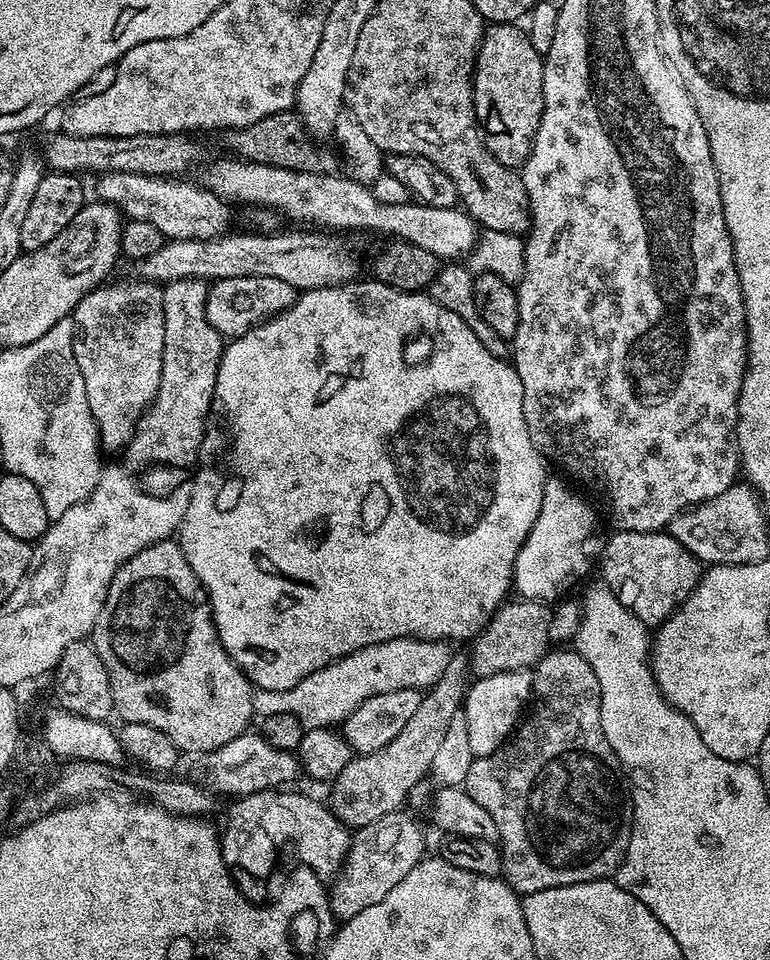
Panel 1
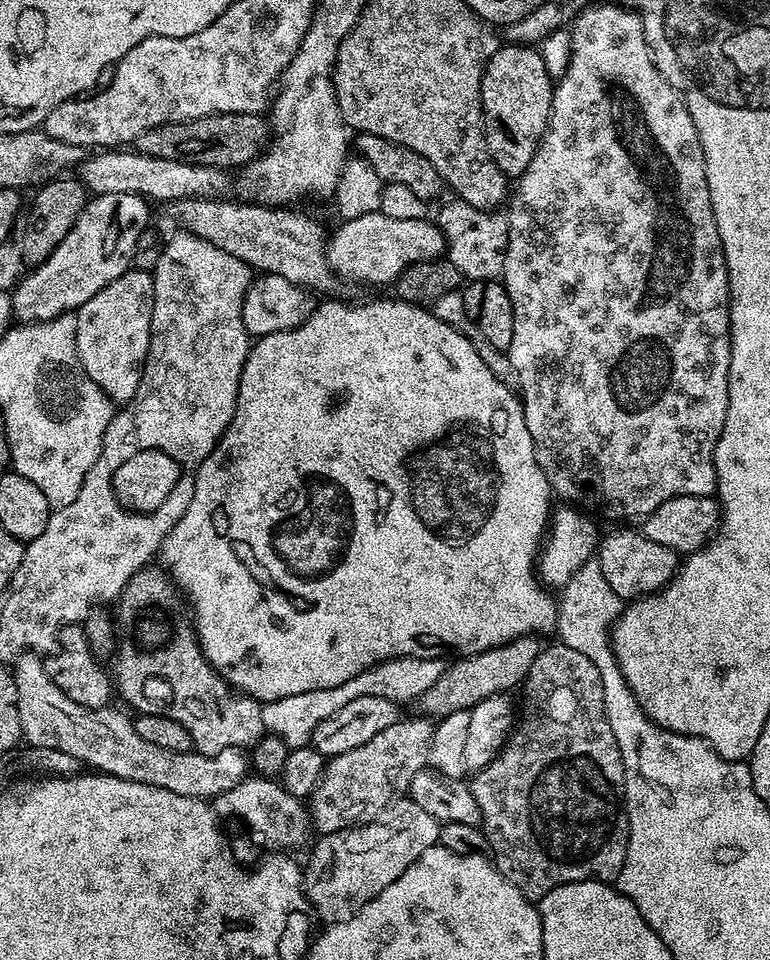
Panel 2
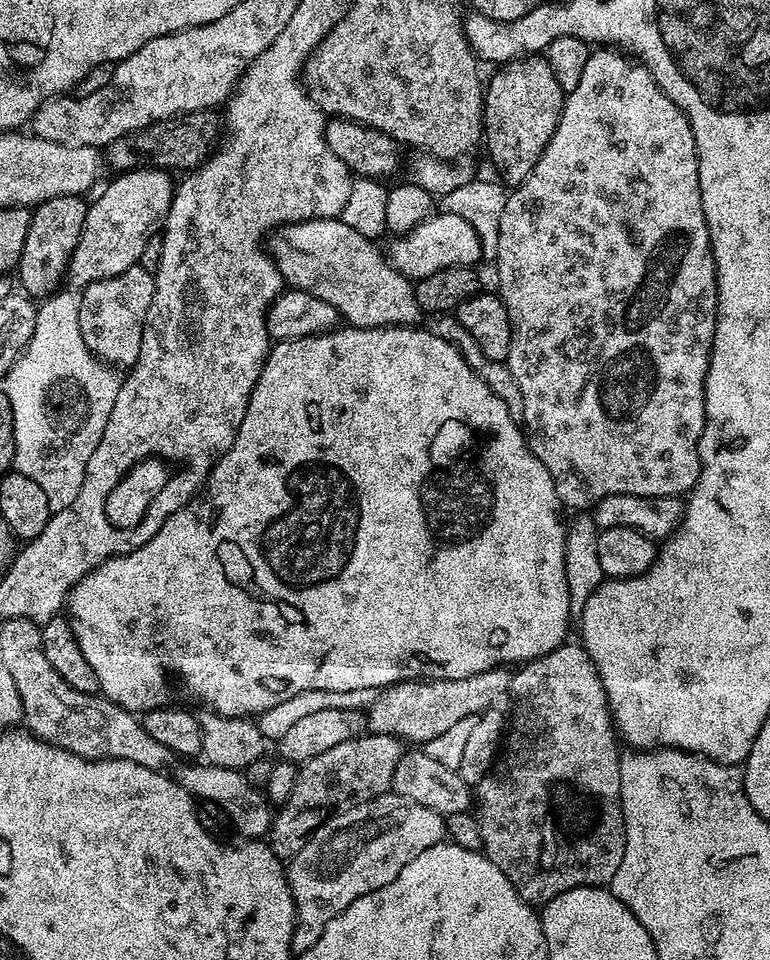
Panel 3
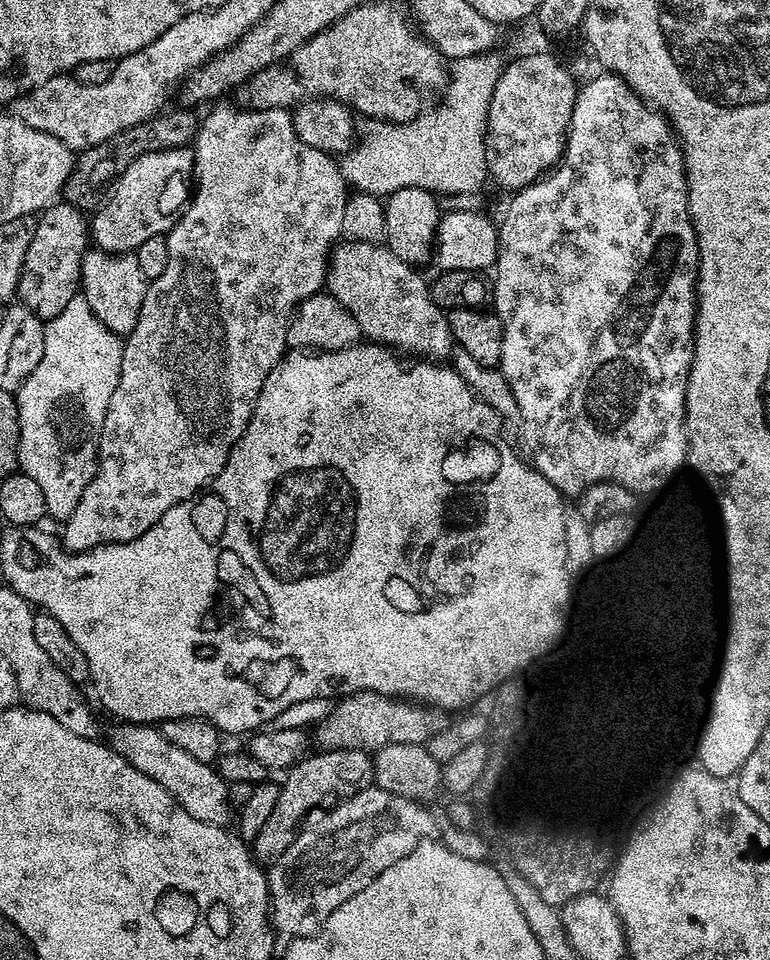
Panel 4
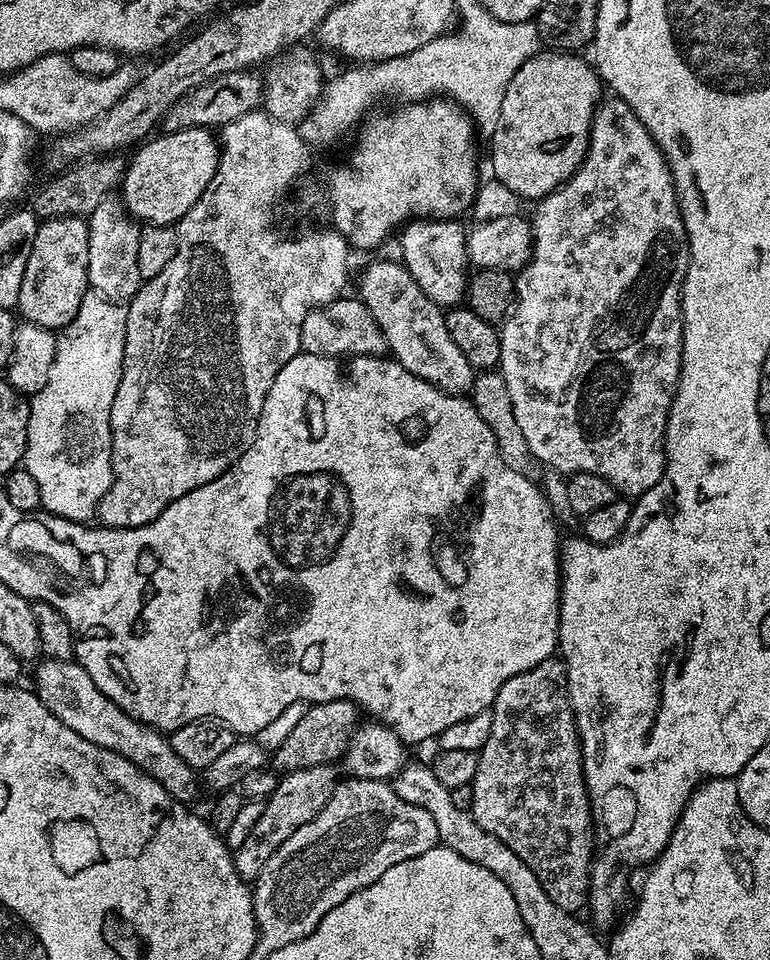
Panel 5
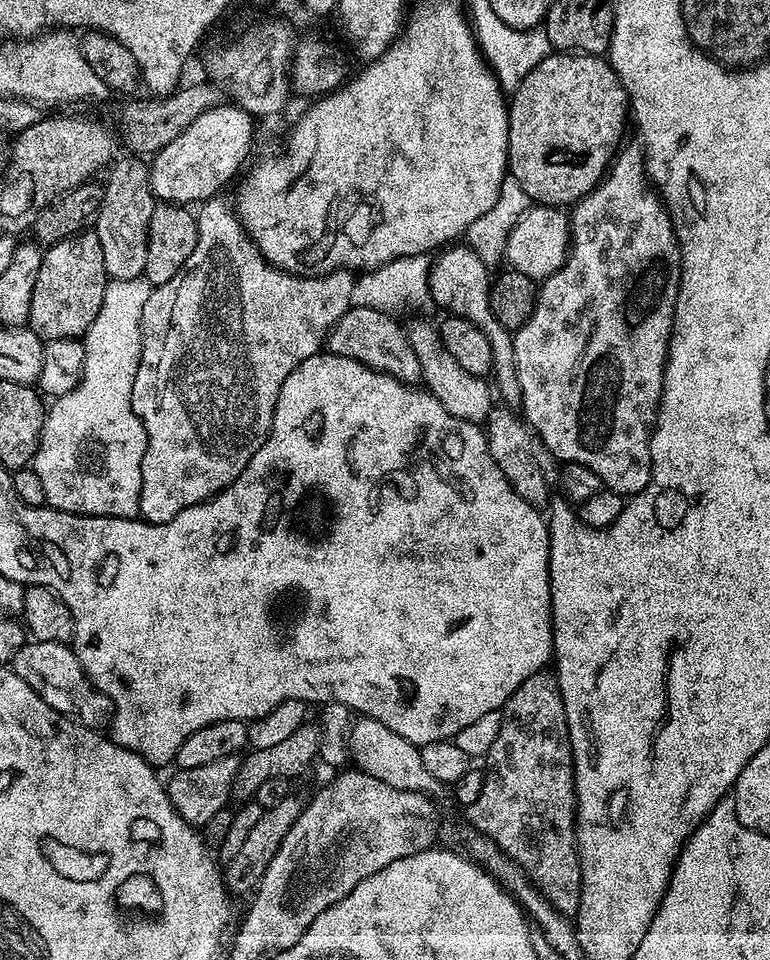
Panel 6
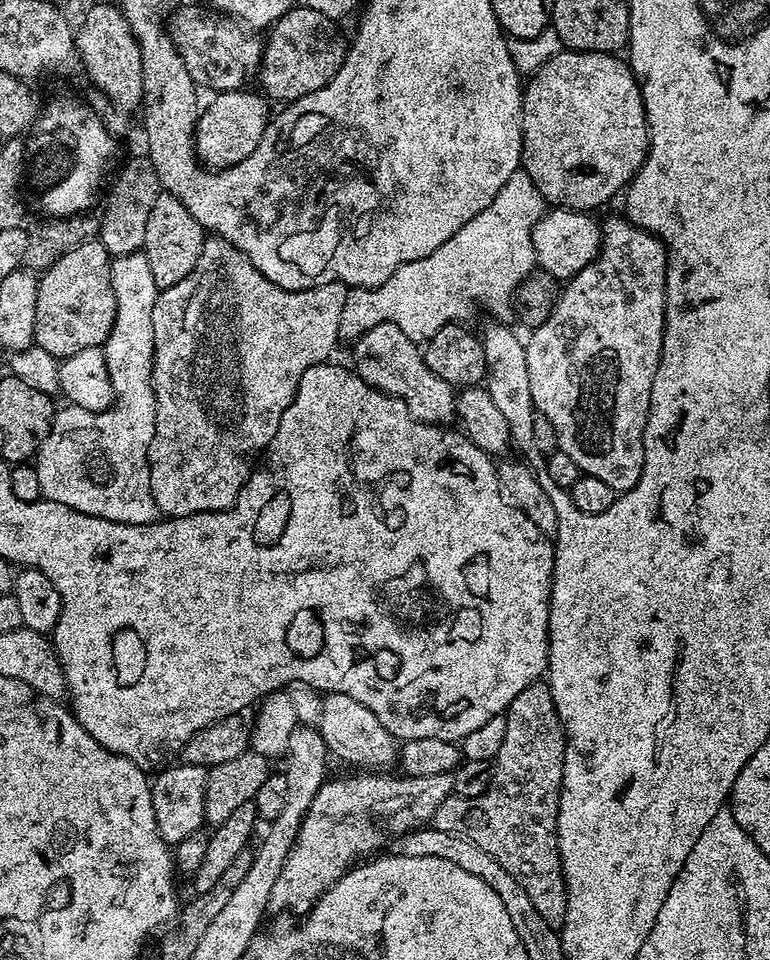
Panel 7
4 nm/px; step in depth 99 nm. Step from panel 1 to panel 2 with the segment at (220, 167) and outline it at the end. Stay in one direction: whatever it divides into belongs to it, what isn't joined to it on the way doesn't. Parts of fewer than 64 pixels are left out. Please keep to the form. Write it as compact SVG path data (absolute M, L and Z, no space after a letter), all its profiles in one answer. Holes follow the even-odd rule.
M100 150L89 155L78 168L79 181L92 196L138 194L152 202L219 197L220 191L230 184L228 176L225 169L212 168L209 164L174 162L174 158L154 158L135 150Z

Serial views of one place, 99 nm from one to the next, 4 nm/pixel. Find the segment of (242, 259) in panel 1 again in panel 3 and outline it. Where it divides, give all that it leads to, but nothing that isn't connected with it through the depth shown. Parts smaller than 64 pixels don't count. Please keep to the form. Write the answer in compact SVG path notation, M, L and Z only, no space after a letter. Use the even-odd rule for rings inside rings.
M437 211L435 214L429 216L427 220L416 224L404 235L397 235L392 241L394 242L392 244L392 252L390 251L390 259L393 266L413 282L425 280L427 276L434 274L438 270L475 265L477 263L475 260L478 258L481 259L482 256L479 236L475 232L474 227L470 226L465 218L442 211Z

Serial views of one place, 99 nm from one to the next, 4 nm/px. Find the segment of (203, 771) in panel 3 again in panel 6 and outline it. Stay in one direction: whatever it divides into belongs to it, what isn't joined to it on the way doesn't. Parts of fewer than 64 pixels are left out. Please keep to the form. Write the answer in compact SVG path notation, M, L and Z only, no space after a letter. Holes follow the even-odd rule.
M25 642L16 651L10 662L11 670L30 686L30 690L37 692L55 712L74 718L76 723L93 730L99 729L99 724L107 725L110 720L110 705L107 696L96 689L95 684L84 673L75 651L68 644L58 642Z

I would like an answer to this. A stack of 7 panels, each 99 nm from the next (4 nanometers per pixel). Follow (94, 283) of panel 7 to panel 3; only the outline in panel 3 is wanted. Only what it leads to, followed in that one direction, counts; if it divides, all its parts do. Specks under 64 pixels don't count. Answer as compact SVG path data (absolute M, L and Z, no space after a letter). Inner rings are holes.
M59 196L35 205L31 209L30 226L26 230L26 246L22 246L22 254L18 265L20 272L19 287L29 297L47 298L57 291L56 279L61 279L67 269L68 262L78 246L78 238L84 229L88 204L84 196Z

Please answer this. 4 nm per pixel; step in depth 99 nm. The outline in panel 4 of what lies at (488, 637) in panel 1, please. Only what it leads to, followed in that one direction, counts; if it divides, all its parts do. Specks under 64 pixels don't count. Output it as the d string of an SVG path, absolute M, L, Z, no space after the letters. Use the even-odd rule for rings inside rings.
M349 692L347 696L337 699L335 701L332 713L326 719L320 721L315 725L314 733L316 732L316 740L314 736L314 744L317 749L329 752L330 750L362 750L368 752L369 750L377 750L382 747L390 746L391 743L416 743L427 745L430 738L434 738L434 734L438 734L440 730L447 727L450 723L449 717L440 710L425 710L423 707L417 706L415 703L409 702L399 696L387 696L386 694L378 694L377 692Z

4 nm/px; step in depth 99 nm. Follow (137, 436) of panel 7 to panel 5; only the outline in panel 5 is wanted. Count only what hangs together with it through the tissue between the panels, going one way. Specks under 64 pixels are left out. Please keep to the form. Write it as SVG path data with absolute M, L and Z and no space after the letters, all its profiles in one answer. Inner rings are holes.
M91 290L85 294L82 300L82 306L78 310L78 314L69 322L67 328L59 333L56 342L56 361L52 363L52 369L48 375L46 386L42 386L42 390L38 390L31 397L30 426L28 427L28 441L26 442L24 463L22 467L30 474L30 478L34 478L34 482L38 482L40 508L43 509L45 513L53 516L61 516L67 520L75 520L77 522L91 521L91 519L96 516L96 507L99 506L101 498L103 498L110 490L113 478L111 410L114 406L114 394L118 394L118 382L122 378L122 370L124 369L127 317L127 311L125 311L117 301L108 300L105 296L100 295L100 293Z

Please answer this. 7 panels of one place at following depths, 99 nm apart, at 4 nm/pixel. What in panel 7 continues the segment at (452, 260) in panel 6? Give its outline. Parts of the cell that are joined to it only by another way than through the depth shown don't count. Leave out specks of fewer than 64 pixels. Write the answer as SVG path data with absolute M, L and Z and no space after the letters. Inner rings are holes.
M492 322L496 324L488 325L481 333L483 342L483 352L486 354L487 374L484 379L484 387L490 398L493 399L494 406L505 416L506 424L510 427L511 445L521 453L518 453L523 461L528 464L533 471L543 471L547 467L547 457L542 454L536 440L536 428L534 426L538 421L535 408L533 406L533 395L530 394L529 366L526 364L527 345L502 322Z

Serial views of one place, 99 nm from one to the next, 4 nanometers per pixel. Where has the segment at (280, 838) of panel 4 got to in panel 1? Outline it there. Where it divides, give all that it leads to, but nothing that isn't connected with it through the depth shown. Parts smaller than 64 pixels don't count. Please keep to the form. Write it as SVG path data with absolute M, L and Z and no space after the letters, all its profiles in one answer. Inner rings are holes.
M454 654L450 658L450 666L446 666L446 674L442 674L435 688L423 693L421 705L402 732L380 750L353 755L346 770L342 770L342 774L338 774L330 784L330 807L342 823L352 830L365 828L378 822L378 818L391 812L399 812L405 807L414 786L431 773L434 754L440 749L442 737L446 735L454 714L461 712L464 707L469 683L469 657Z

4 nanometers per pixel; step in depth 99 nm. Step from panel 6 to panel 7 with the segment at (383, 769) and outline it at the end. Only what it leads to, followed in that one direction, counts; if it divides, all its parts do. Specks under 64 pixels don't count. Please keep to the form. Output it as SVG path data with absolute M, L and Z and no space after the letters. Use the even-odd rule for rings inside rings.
M340 692L327 693L321 702L322 720L318 731L326 742L329 753L348 764L357 764L357 769L364 770L367 764L388 764L397 759L398 741L389 734L386 726L374 718L374 710L366 710L362 702L354 702Z

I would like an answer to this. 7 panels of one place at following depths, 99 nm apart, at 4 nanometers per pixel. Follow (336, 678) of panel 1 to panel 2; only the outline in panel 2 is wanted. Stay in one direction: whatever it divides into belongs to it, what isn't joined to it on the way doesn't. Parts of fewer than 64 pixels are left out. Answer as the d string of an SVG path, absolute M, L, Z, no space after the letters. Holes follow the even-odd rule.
M396 656L393 660L383 660L381 664L375 664L373 668L368 668L341 685L306 690L306 694L290 694L290 698L267 701L262 707L262 726L265 733L272 733L284 740L289 749L303 748L309 743L314 728L332 714L337 714L346 703L367 695L377 695L395 702L415 701L426 690L430 690L438 678L442 678L445 667L445 661L440 658Z

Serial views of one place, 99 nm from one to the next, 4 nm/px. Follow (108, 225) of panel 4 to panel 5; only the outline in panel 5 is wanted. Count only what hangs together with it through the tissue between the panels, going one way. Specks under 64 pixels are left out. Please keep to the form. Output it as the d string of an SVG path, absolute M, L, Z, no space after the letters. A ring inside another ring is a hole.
M187 128L158 136L141 143L135 149L136 157L127 161L122 177L122 203L129 216L145 225L172 226L191 210L214 178L222 148L206 128Z

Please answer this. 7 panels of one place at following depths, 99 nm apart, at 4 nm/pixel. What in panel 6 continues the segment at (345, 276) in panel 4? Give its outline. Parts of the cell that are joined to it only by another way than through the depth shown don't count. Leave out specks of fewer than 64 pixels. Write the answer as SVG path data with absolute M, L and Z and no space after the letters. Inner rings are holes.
M416 320L412 325L407 325L406 335L420 363L423 387L431 392L434 398L438 398L438 402L442 402L442 406L446 406L446 410L450 410L454 418L462 418L471 424L483 425L494 406L494 400L492 400L494 392L489 381L483 376L475 376L462 370L462 366L458 366L458 362L454 362L454 358L446 354L446 348L442 346L435 323Z

